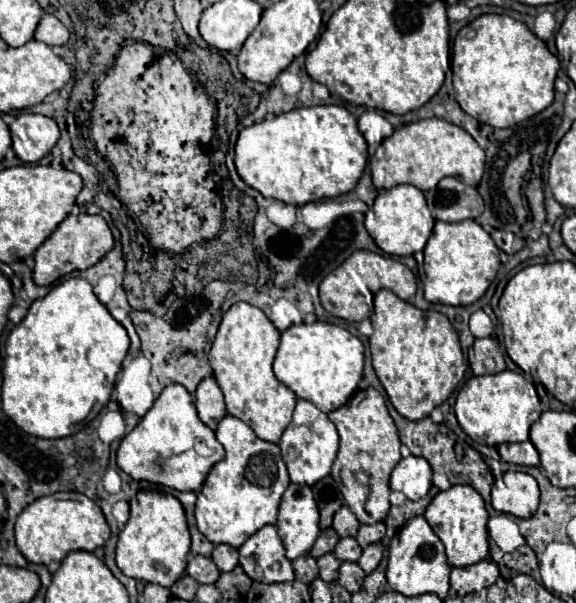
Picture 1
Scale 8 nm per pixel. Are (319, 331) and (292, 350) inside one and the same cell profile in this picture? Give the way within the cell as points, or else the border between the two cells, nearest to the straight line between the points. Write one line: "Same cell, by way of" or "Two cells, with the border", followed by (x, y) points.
Same cell, by way of (317, 340), (298, 346)

